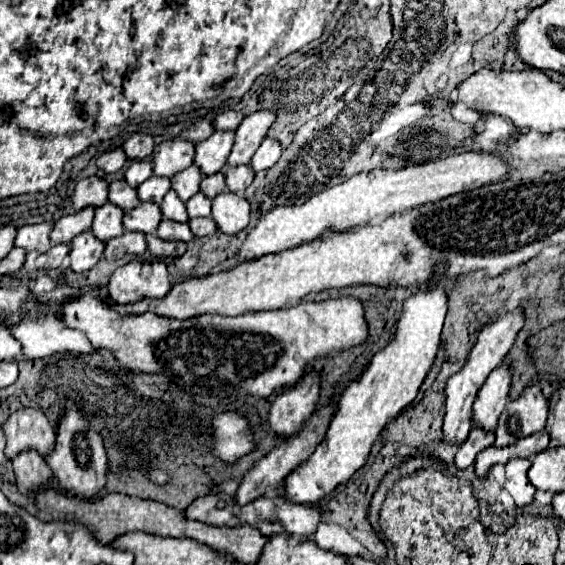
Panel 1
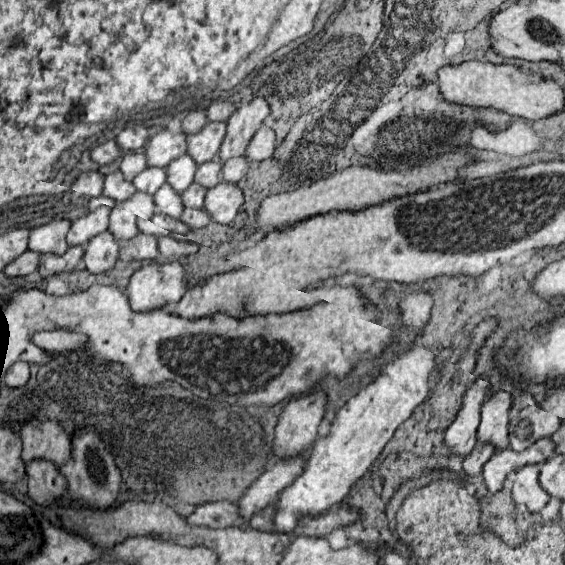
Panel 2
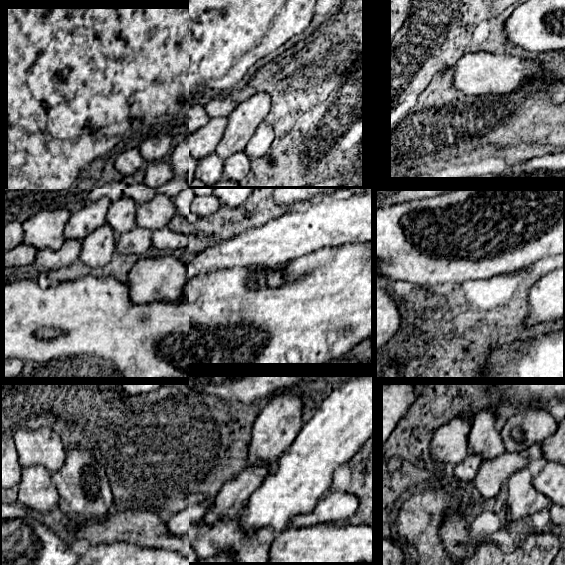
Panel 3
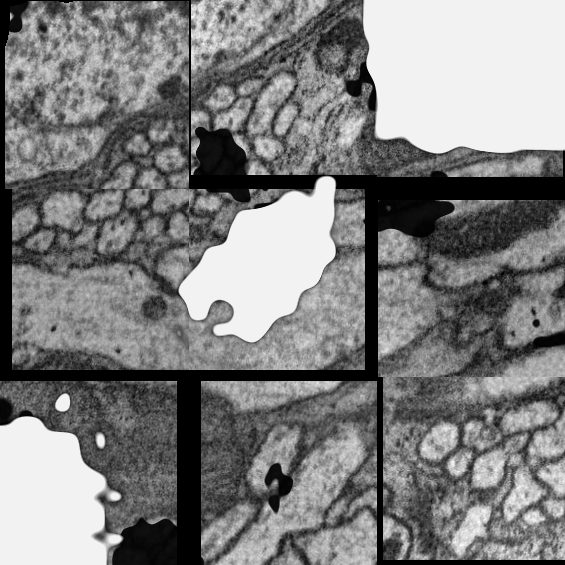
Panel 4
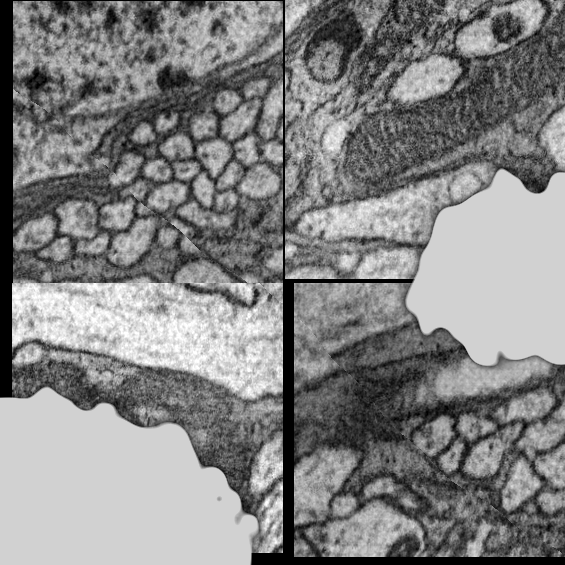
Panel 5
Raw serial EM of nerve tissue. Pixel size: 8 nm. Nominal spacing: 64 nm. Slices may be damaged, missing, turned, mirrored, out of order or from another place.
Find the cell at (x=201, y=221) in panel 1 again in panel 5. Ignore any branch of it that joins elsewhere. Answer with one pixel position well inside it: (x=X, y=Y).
(x=226, y=201)

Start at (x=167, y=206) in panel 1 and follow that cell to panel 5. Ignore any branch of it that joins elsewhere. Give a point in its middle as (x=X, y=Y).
(x=204, y=188)

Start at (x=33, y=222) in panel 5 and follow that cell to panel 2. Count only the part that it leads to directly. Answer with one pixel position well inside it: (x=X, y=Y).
(x=0, y=253)

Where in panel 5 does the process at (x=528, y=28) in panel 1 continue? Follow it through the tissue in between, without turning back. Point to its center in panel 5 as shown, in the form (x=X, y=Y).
(x=503, y=28)

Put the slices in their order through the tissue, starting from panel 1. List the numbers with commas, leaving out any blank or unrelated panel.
1, 2, 3, 4, 5

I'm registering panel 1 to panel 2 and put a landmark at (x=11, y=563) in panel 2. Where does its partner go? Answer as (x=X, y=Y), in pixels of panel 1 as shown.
(x=0, y=558)

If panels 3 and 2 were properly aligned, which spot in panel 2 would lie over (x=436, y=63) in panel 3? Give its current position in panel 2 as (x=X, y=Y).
(x=411, y=70)

